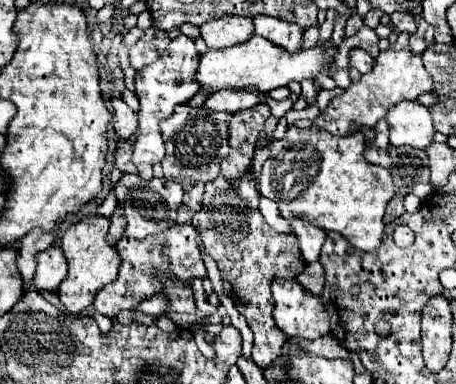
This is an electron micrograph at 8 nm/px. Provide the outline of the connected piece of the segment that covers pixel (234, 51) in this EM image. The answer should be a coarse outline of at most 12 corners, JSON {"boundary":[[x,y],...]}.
{"boundary":[[253,35],[207,49],[199,91],[269,93],[319,75],[335,49],[287,53]]}

